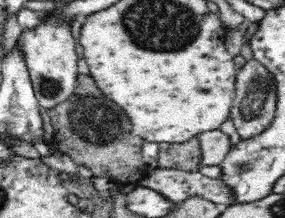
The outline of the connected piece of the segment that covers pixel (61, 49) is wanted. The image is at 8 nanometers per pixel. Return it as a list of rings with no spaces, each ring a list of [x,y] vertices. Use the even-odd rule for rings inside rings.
[[[46,22],[36,26],[32,31],[24,32],[20,38],[40,105],[46,111],[52,111],[72,99],[78,91],[80,74],[78,73],[78,53],[74,46],[77,40],[72,36],[70,28],[54,22]]]

